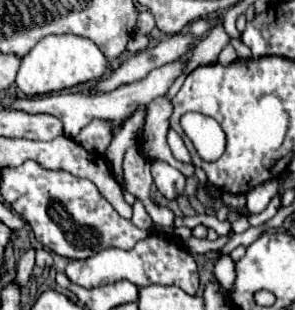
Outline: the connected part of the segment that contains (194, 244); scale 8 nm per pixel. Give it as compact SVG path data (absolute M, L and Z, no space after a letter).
M192 236L186 243L186 248L191 254L205 254L208 251L218 250L225 245L230 238L228 236L220 236L217 240L211 241L207 238L198 239Z

